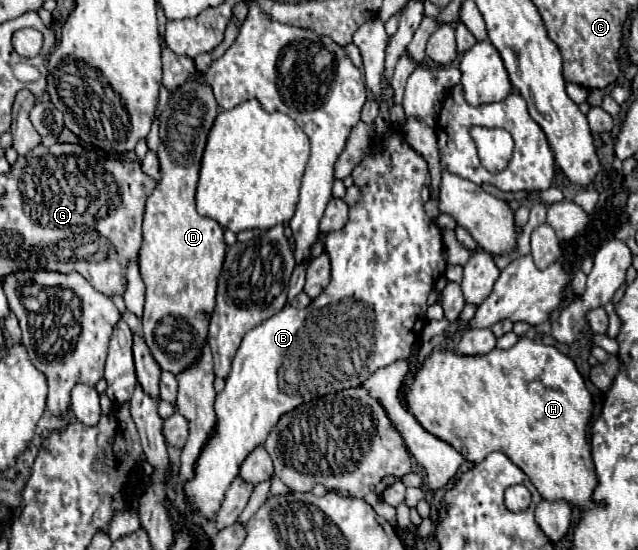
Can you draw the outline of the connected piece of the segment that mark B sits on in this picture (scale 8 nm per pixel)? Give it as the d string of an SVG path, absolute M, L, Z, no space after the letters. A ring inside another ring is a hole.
M389 129L381 135L377 153L369 151L367 157L355 167L353 181L361 189L361 199L349 207L347 225L341 231L331 231L325 239L325 251L331 259L331 283L327 289L305 309L285 305L277 315L251 329L237 349L227 385L215 399L217 427L197 457L193 477L183 485L185 521L193 515L205 521L213 521L217 517L223 495L231 481L239 475L241 463L255 447L265 443L269 431L277 425L283 413L315 397L363 385L365 379L377 369L409 357L413 343L427 323L425 311L429 293L447 267L441 229L423 211L419 193L421 187L429 183L427 163L405 143L397 129Z

